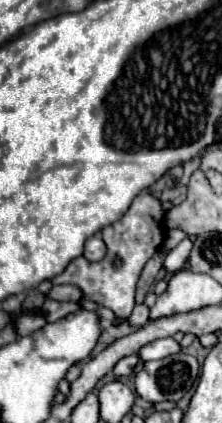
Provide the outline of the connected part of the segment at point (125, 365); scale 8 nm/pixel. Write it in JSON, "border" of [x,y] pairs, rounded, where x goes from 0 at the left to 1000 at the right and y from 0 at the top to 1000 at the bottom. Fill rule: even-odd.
{"border":[[[617,839],[554,844],[554,849],[545,849],[545,853],[518,863],[518,872],[509,872],[518,891],[581,891],[581,887],[599,882],[599,872],[608,872],[617,853],[626,853],[626,844],[617,844]]]}

